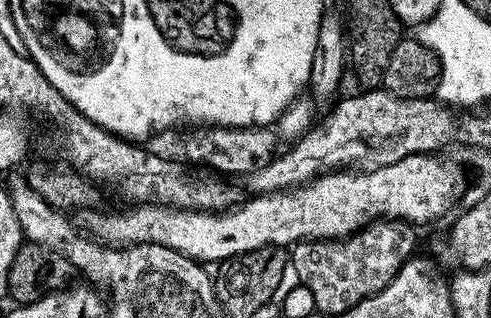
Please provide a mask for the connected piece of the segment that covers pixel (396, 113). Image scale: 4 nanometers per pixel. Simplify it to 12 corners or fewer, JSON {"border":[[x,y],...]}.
{"border":[[384,88],[341,101],[323,125],[250,173],[282,192],[328,170],[383,169],[434,153],[452,109]]}

